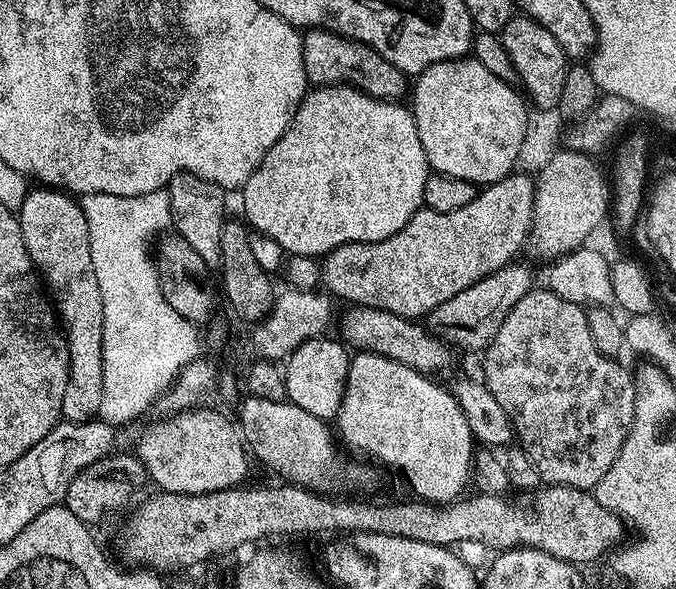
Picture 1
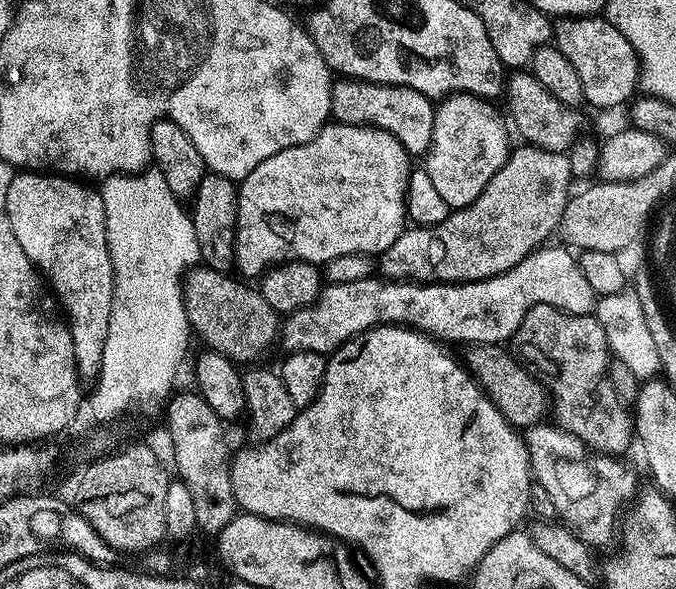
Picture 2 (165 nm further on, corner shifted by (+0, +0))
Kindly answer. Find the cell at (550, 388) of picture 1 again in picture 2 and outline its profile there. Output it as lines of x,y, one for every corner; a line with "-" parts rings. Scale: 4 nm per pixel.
539,304
522,318
522,326
512,335
511,351
525,368
531,370
544,385
550,397
550,412
556,415
555,423
564,432
584,443
585,448
605,456
619,457
634,444
634,420
626,404
620,400
608,377
610,353
606,342
606,330
589,314
579,316
558,310
554,306

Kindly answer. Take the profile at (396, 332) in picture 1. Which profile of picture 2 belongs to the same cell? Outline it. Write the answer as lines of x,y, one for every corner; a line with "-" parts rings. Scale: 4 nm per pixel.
469,344
463,352
464,367
513,428
523,430
545,419
550,400
544,385
516,359
507,347
498,344

